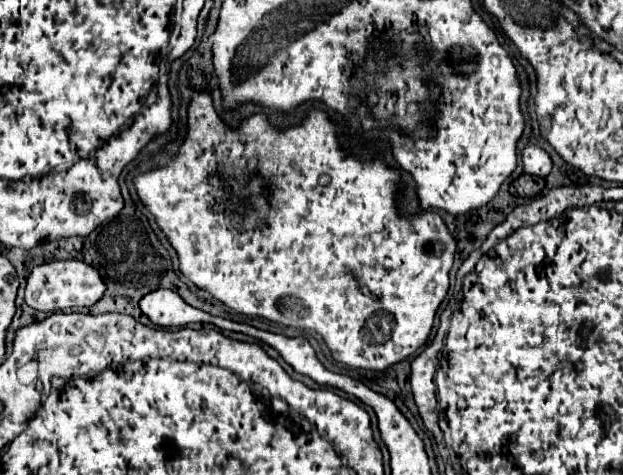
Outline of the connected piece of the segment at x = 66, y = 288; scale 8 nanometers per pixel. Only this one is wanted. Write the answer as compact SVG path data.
M59 260L59 262L35 266L31 270L25 288L25 302L41 312L53 312L53 310L67 312L75 306L79 308L93 306L103 296L103 292L105 292L105 284L95 268L79 260Z

